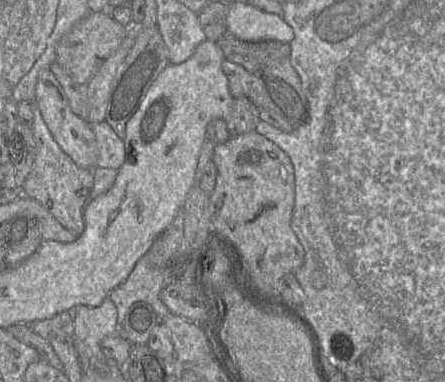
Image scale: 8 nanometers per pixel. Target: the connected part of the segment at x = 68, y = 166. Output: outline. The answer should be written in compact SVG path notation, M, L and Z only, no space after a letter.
M33 103L32 108L34 113L32 132L37 154L32 170L22 187L22 194L40 202L66 229L79 237L85 229L82 207L94 185L94 172L76 165L54 139L39 107Z

